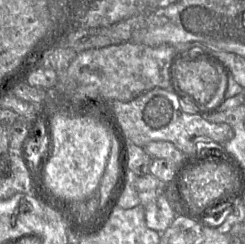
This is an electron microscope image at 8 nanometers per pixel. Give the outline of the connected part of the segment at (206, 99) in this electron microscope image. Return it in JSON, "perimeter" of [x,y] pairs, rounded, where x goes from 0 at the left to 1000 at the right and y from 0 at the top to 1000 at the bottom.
{"perimeter":[[[739,246],[710,270],[710,320],[731,365],[816,430],[882,439],[914,418],[927,291],[841,246]]]}

